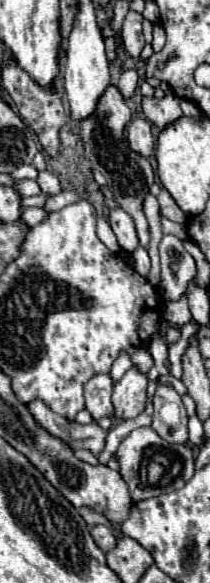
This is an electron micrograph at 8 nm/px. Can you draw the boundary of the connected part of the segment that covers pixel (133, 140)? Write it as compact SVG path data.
M136 118L128 124L126 128L128 132L128 144L134 152L138 152L140 156L148 158L154 150L154 136L152 136L152 130L150 130L150 124L148 120L142 120L142 118Z

